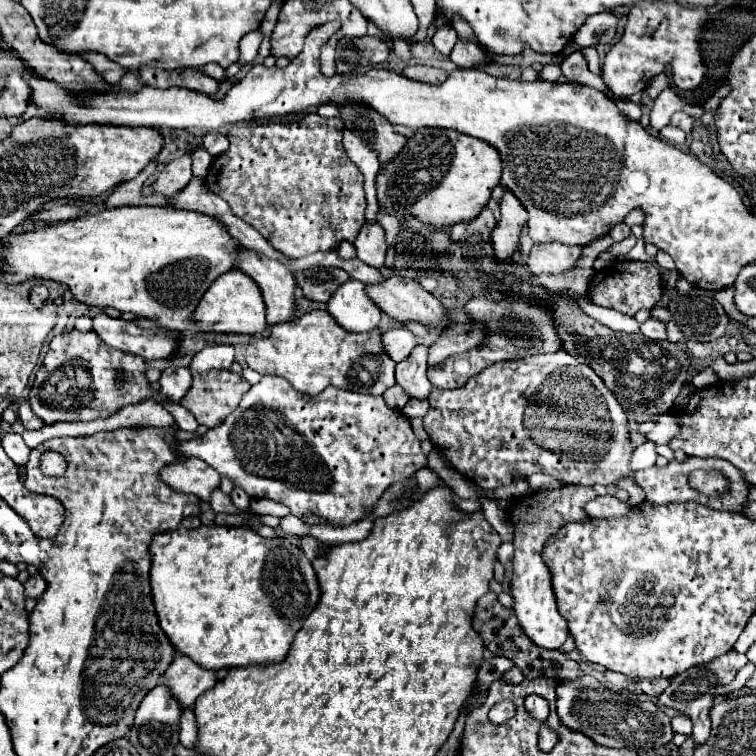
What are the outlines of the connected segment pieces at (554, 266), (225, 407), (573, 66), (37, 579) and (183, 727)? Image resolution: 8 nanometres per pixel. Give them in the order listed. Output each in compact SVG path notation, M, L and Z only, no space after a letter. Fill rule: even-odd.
M535 243L525 259L535 275L571 271L581 255L581 247L567 247L561 243Z
M231 371L193 373L193 387L181 399L181 405L195 415L199 425L215 427L237 407L249 387L241 375Z
M571 53L565 63L561 65L563 77L571 83L583 83L583 85L591 85L595 89L599 89L602 93L607 91L607 85L603 83L603 79L599 75L593 75L587 67L587 59L583 53Z
M37 573L37 575L31 575L29 579L27 579L27 583L25 583L25 593L27 593L27 597L39 597L43 591L47 589L47 583L45 583L45 579Z
M185 709L181 713L181 723L179 723L179 743L185 747L193 747L195 743L195 715L191 709Z

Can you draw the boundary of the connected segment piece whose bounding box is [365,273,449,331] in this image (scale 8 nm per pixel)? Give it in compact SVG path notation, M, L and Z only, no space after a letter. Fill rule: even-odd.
M391 273L383 281L379 281L375 285L367 285L365 291L367 291L369 299L373 299L373 303L395 321L417 321L423 325L431 325L437 331L443 331L449 325L449 317L447 317L443 305L431 293L427 293L419 285L417 279L407 279L407 277L399 277L399 275Z

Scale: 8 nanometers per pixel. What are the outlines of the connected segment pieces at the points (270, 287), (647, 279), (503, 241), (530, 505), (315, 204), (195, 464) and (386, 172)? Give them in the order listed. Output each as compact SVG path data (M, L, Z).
M243 245L237 247L237 259L233 269L249 275L261 289L267 307L267 325L289 321L295 313L295 279L277 259L269 259Z
M615 261L613 265L597 271L591 277L589 291L587 291L591 303L621 311L629 317L633 317L639 309L653 309L655 303L661 299L661 295L663 295L661 269L659 265L645 263L645 261Z
M505 191L501 201L501 219L491 231L491 243L493 243L493 257L497 263L513 263L515 251L521 247L521 229L527 223L527 211L521 207L519 199L515 195L509 195Z
M565 485L563 489L549 489L549 491L537 491L533 495L527 495L519 501L515 501L511 509L511 523L515 525L515 557L513 557L513 581L511 581L511 597L513 597L513 613L519 619L519 625L523 633L537 645L545 649L559 649L565 639L569 637L567 623L557 611L553 587L551 587L551 575L545 567L545 561L541 557L541 549L545 539L553 535L559 527L571 523L571 521L587 521L583 505L597 497L597 493L591 487L583 485Z
M305 113L303 117L299 119L293 119L293 121L285 121L285 123L239 123L239 125L231 125L227 129L227 137L231 141L229 149L215 157L211 167L209 167L209 173L207 177L203 179L207 189L217 193L221 199L225 199L229 203L229 207L233 209L233 213L243 219L245 223L249 223L253 229L257 229L269 243L275 251L283 253L285 257L289 259L299 259L299 257L305 257L305 255L311 255L311 253L317 253L317 251L333 251L341 241L355 241L355 237L359 235L361 227L363 227L363 213L365 213L365 191L363 191L363 173L359 171L359 167L347 157L343 145L341 145L341 137L343 137L343 121L339 117L331 117L331 119L325 119L317 113Z
M197 457L177 459L175 463L169 463L169 467L163 467L159 471L159 479L167 483L173 491L185 493L185 495L197 495L203 501L209 501L211 493L219 487L221 475L209 467L205 461Z
M417 129L415 135L405 143L401 153L381 167L377 173L377 201L379 207L401 223L405 217L417 217L421 223L435 229L449 229L463 221L473 221L481 207L487 205L493 187L501 181L501 157L493 147L449 129Z

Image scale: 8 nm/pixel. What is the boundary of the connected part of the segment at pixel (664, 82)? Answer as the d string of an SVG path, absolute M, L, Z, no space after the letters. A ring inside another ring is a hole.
M665 73L657 75L657 77L649 83L649 87L647 87L647 95L649 95L649 99L657 99L657 95L659 95L663 89L667 89L667 87L669 87L669 79L667 79L667 75L665 75Z

